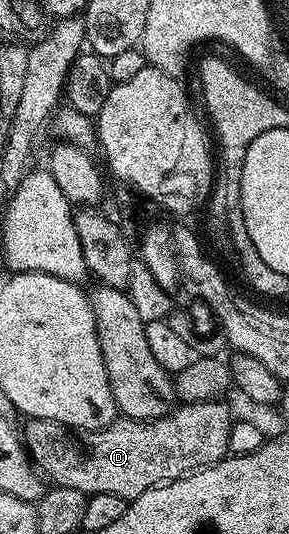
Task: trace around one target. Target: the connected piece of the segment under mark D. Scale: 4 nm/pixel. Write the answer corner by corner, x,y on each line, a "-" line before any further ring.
208,400
202,404
182,403
159,420
118,418
98,432
88,433
85,441
76,431
54,420
30,419
24,425
23,439
30,457
50,485
79,490
86,497
115,494
128,502
148,488
225,459
234,423
225,402

